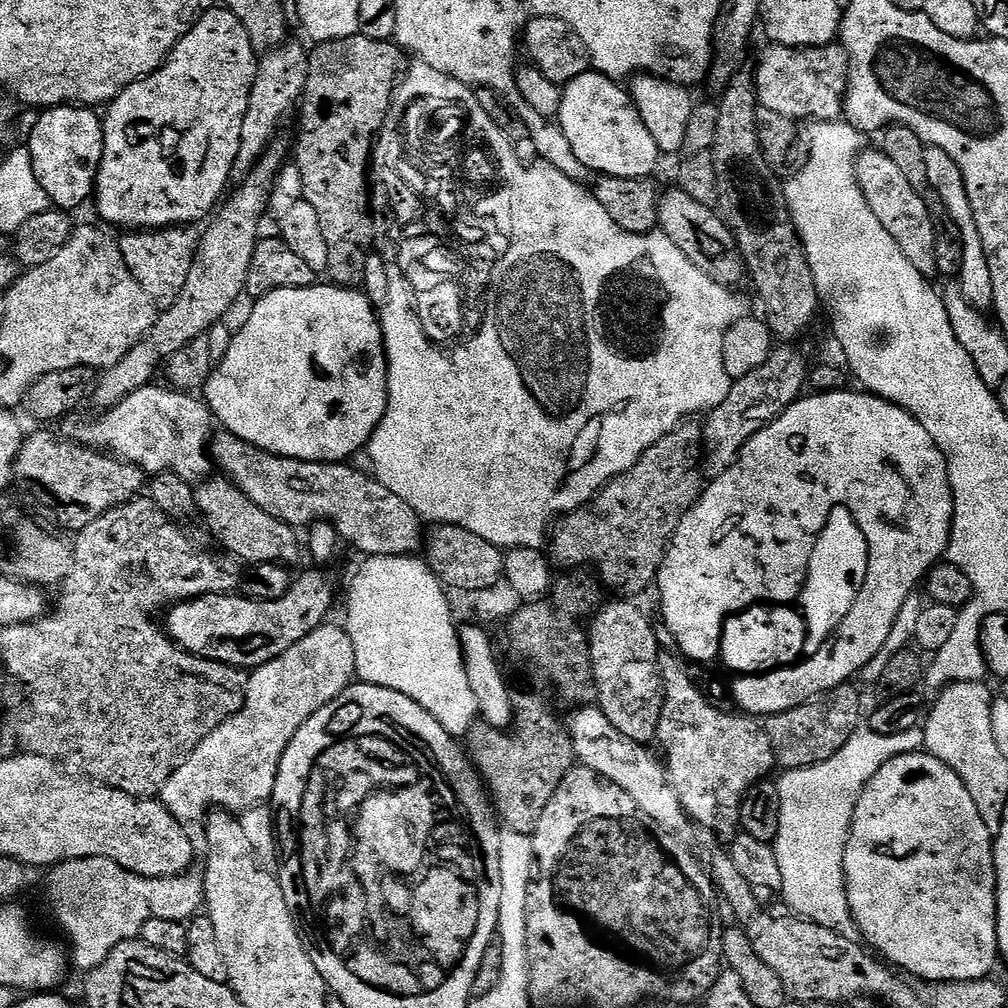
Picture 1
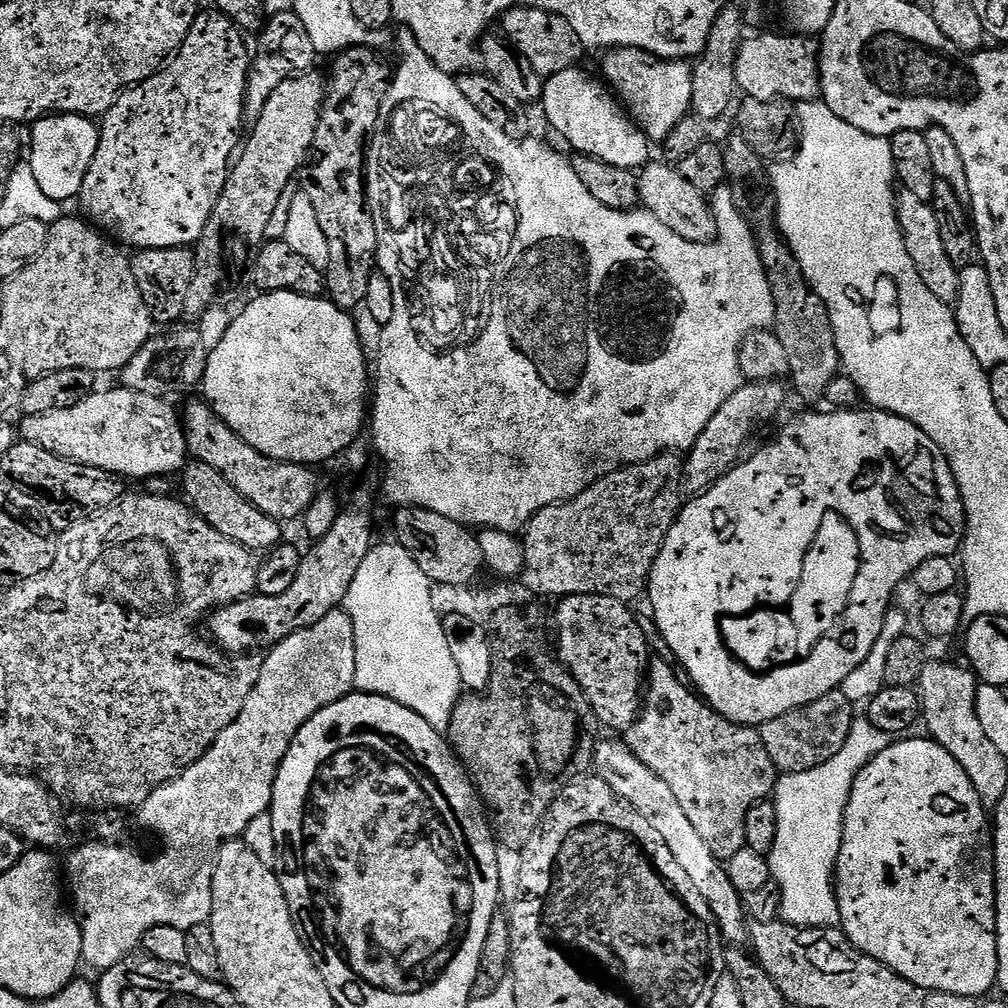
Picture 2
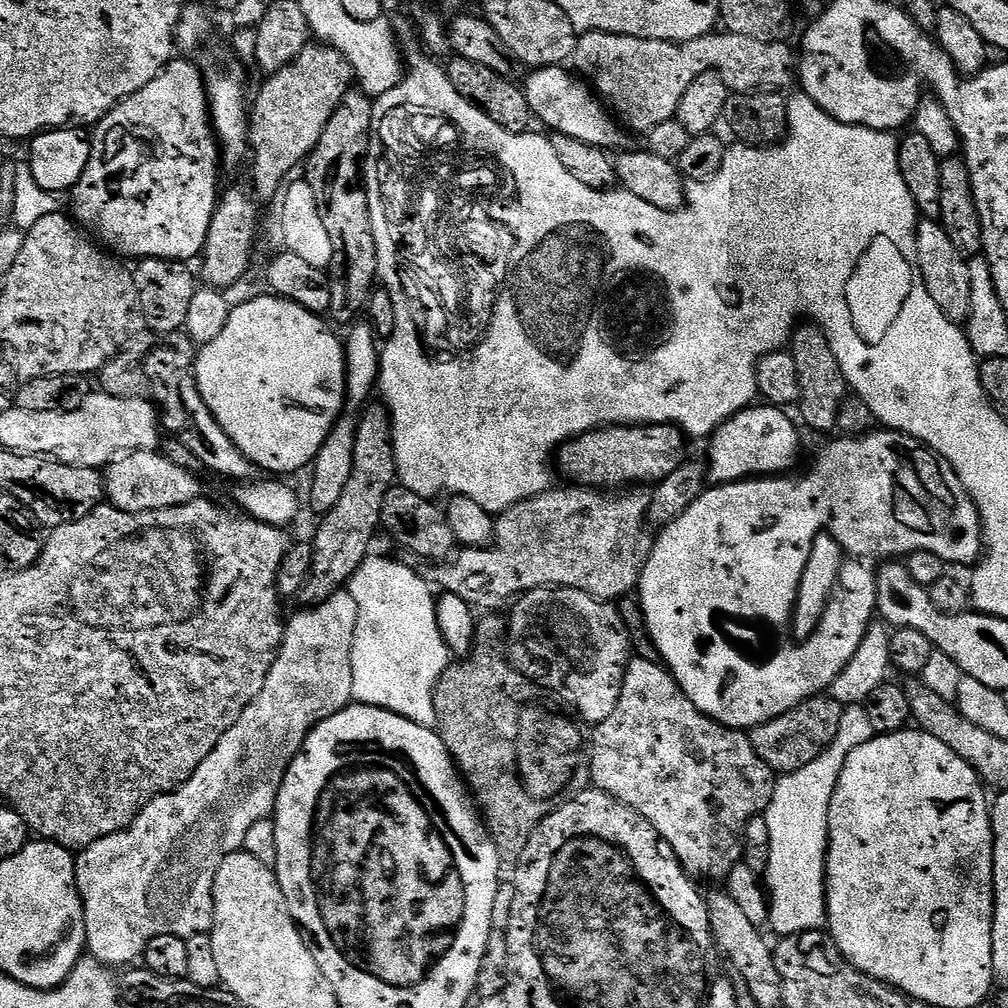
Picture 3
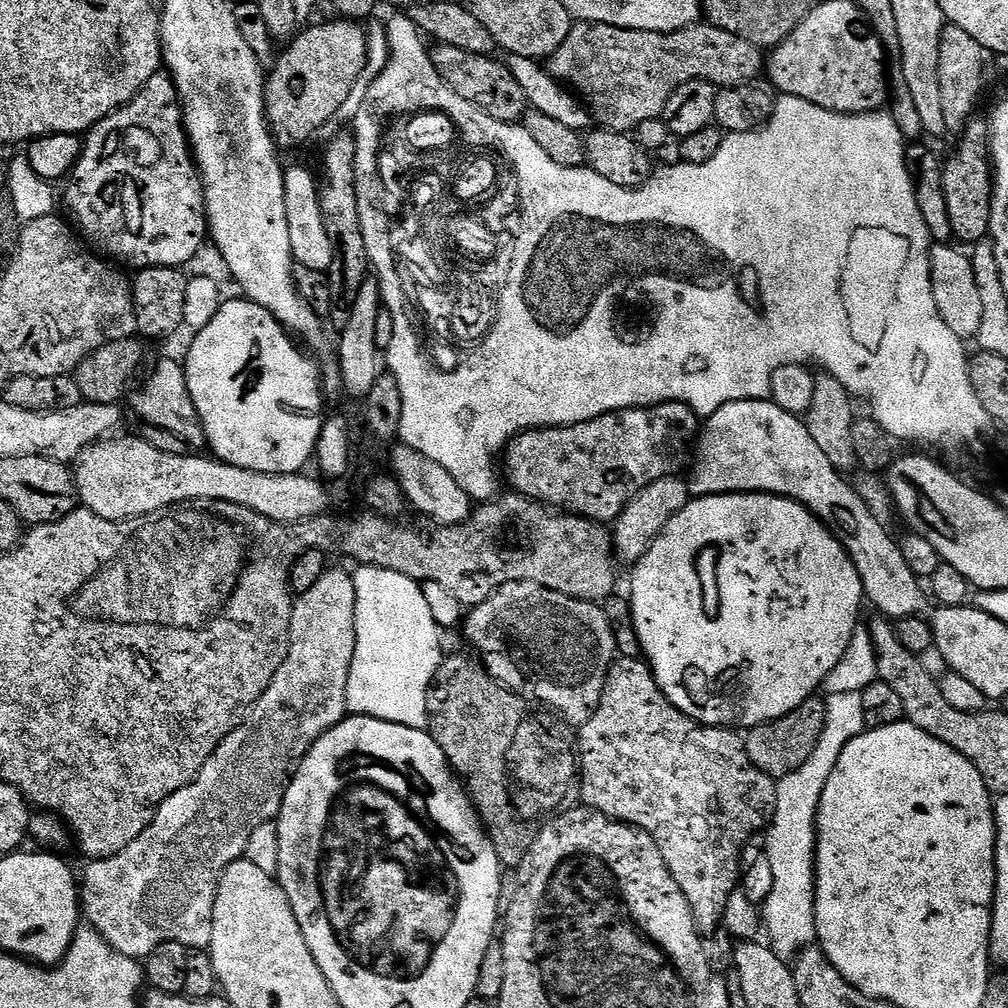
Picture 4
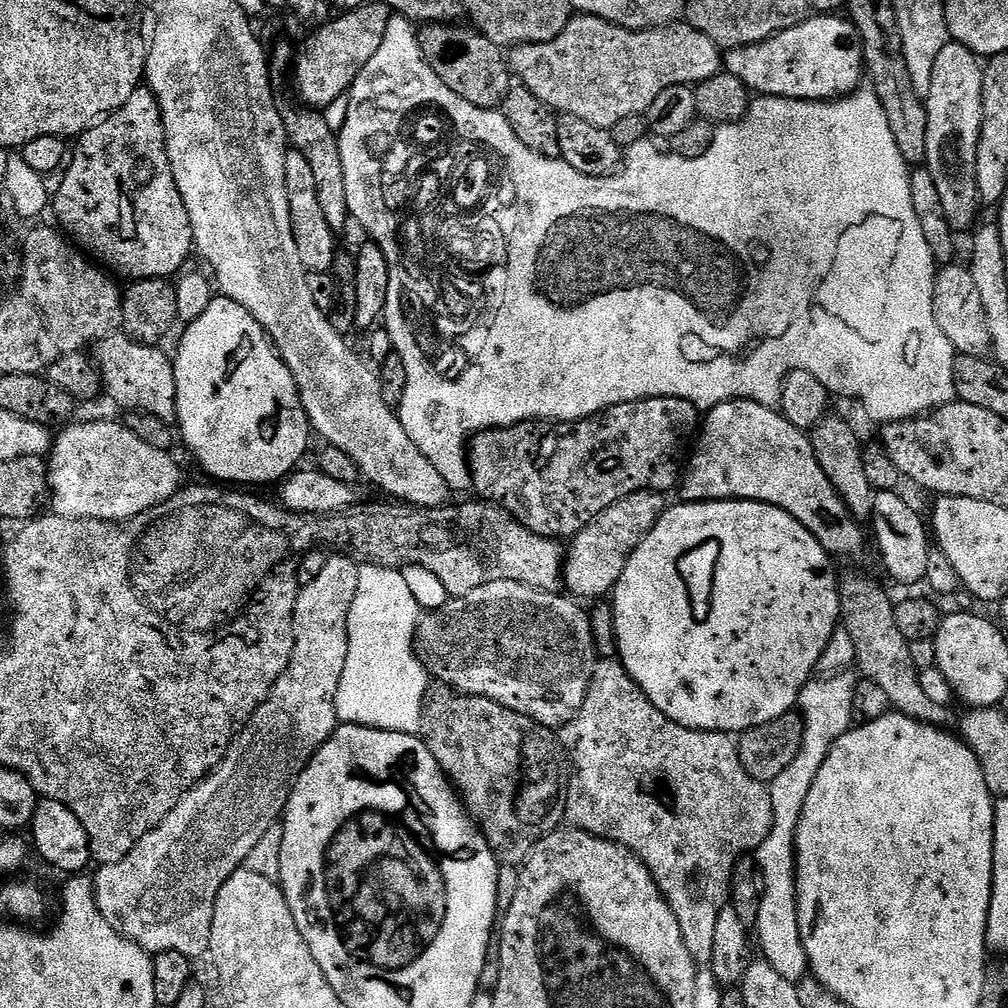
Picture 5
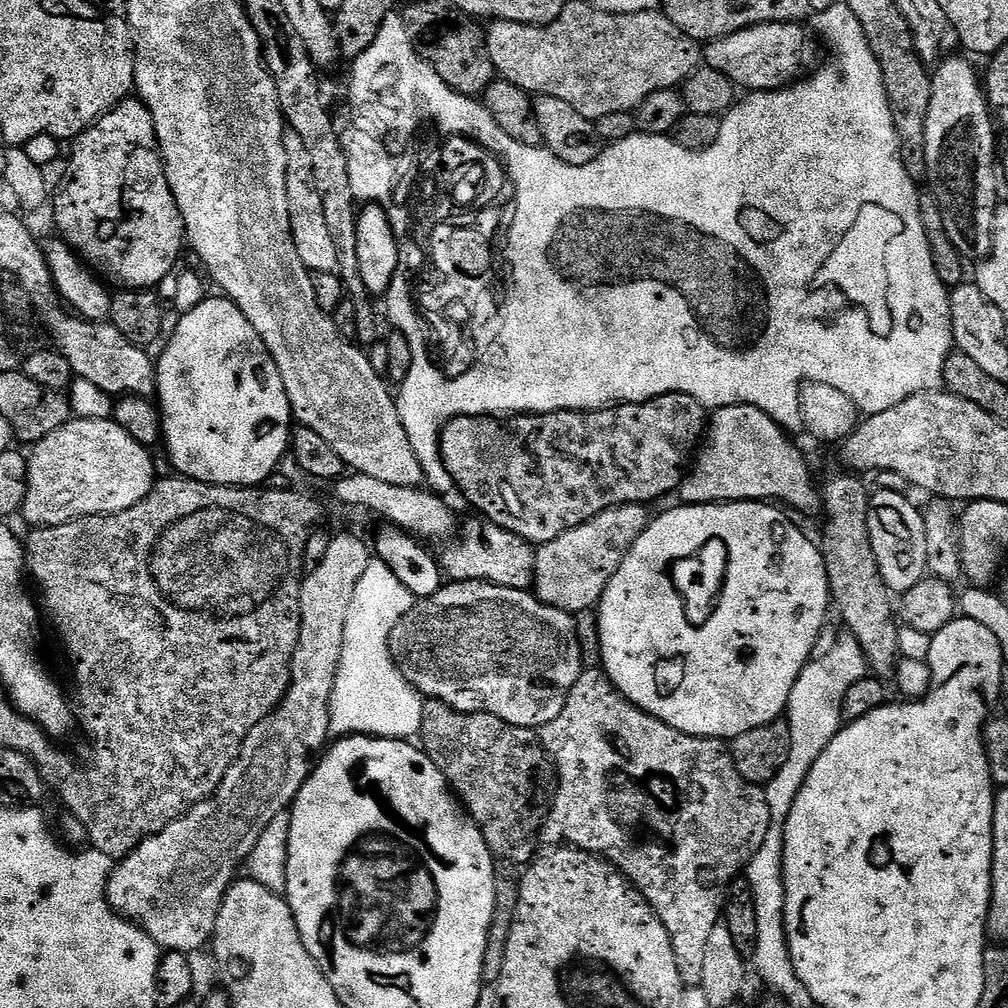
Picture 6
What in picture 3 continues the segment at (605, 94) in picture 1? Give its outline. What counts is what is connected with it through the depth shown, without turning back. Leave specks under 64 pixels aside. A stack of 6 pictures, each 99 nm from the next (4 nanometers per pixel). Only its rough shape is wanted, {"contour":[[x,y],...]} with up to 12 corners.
{"contour":[[564,66],[522,80],[533,117],[595,148],[621,147],[617,117]]}

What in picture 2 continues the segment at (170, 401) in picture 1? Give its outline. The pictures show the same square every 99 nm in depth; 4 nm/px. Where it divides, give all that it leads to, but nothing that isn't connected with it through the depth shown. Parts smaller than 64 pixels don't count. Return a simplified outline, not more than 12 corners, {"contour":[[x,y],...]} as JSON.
{"contour":[[123,386],[24,416],[25,441],[129,481],[190,460],[181,413]]}

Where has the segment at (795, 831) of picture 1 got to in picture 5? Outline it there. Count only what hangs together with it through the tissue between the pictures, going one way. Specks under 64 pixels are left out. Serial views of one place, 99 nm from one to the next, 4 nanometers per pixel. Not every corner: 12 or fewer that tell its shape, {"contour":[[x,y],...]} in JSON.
{"contour":[[852,674],[800,692],[802,750],[770,785],[756,849],[758,948],[782,978],[810,969],[798,930],[796,827],[832,747],[854,724]]}

